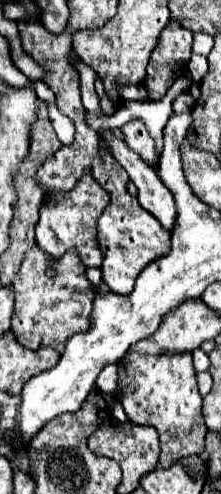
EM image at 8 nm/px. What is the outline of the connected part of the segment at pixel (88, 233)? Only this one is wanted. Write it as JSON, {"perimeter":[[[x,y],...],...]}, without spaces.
{"perimeter":[[[84,174],[76,188],[68,196],[48,198],[40,208],[40,220],[36,224],[36,244],[44,250],[52,260],[60,260],[68,250],[76,250],[84,266],[100,266],[102,252],[96,242],[96,220],[102,210],[108,206],[110,196],[102,190],[90,174]]]}

